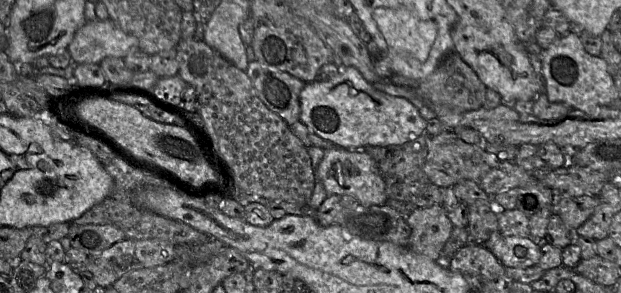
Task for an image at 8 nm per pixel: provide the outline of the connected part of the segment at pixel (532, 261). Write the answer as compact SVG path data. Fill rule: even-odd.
M492 236L483 245L490 250L504 268L528 268L538 265L541 248L546 239Z

